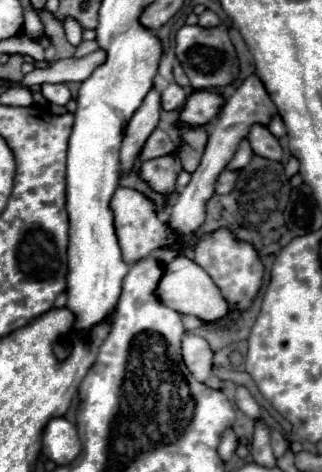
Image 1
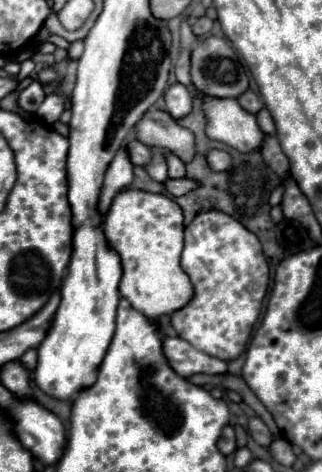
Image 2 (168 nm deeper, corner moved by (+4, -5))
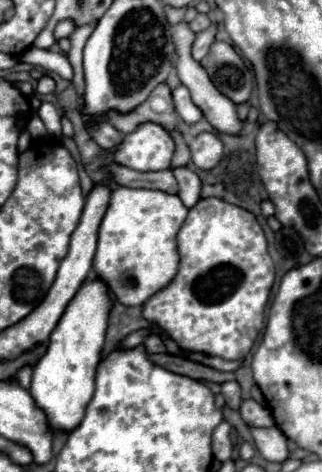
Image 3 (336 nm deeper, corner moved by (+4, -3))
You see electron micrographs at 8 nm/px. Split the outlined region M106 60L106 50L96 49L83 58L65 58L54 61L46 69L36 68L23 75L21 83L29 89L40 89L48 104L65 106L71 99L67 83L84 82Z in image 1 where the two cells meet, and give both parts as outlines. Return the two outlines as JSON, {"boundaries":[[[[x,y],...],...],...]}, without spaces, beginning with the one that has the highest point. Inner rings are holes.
{"boundaries":[[[[96,49],[83,58],[54,61],[46,69],[36,68],[23,75],[22,84],[29,89],[40,89],[44,83],[81,83],[107,60],[106,50]]],[[[44,83],[40,91],[48,104],[65,106],[71,99],[71,91],[67,83]]]]}

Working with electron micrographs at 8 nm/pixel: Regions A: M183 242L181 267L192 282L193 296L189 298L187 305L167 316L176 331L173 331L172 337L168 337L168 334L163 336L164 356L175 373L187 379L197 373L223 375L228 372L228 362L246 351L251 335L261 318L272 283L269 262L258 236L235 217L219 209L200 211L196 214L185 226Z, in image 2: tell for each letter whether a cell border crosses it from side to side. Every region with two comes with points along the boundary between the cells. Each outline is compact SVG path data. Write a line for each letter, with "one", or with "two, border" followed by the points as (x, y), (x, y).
A: two, border (173, 334), (184, 338), (208, 354), (218, 356), (227, 362)

